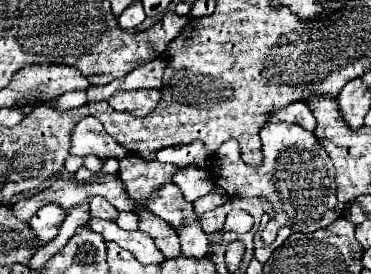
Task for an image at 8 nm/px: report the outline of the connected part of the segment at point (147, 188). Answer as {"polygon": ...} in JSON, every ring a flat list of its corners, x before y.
{"polygon":[[127,157,127,159,121,159,119,177,123,179,129,195,137,201,143,201,153,191,157,191,157,187,161,187,161,183,169,181,175,171,177,171,177,167,173,167,173,165]]}

